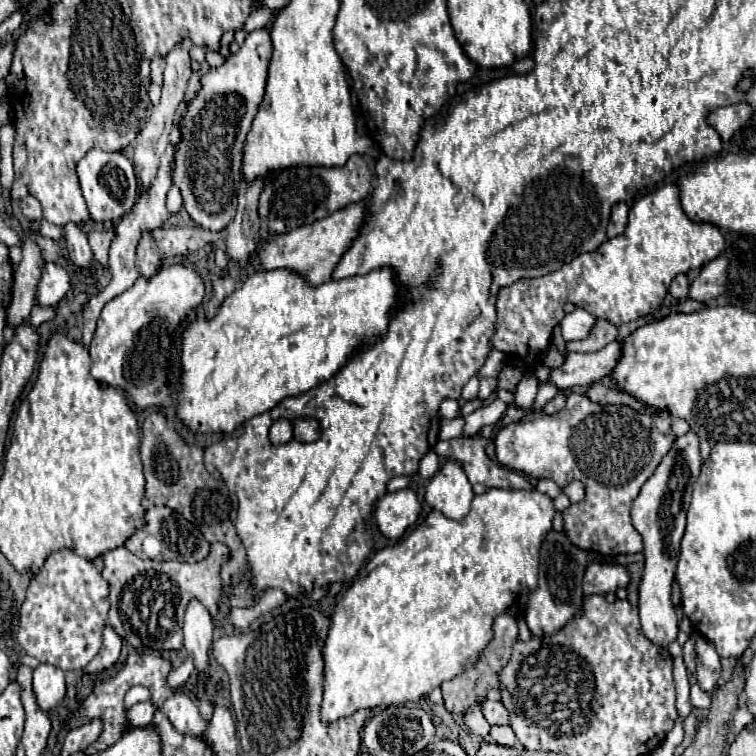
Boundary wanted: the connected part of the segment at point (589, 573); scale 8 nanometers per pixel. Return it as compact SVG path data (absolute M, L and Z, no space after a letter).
M590 563L586 569L584 591L586 595L606 595L618 587L630 585L628 567L618 563Z

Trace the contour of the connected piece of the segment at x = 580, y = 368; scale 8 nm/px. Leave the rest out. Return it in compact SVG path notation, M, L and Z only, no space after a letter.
M614 341L598 353L568 353L566 361L550 371L548 383L562 391L572 387L588 387L592 381L600 381L602 377L610 375L614 363L618 361L620 347L622 345Z

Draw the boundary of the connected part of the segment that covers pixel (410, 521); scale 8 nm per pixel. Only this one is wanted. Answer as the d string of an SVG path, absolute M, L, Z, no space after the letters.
M402 489L396 493L386 493L378 499L374 509L374 519L380 533L388 539L400 539L404 531L416 523L420 513L420 503L412 489Z

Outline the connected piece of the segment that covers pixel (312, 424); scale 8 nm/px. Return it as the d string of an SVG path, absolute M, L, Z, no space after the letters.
M312 417L296 419L296 421L292 421L292 427L294 427L294 439L300 443L312 443L322 435L320 423Z

